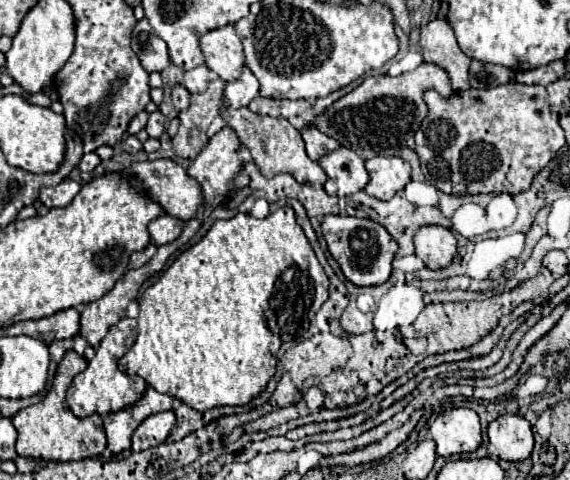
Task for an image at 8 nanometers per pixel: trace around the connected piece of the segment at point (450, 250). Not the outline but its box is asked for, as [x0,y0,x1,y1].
[414,225,456,269]

